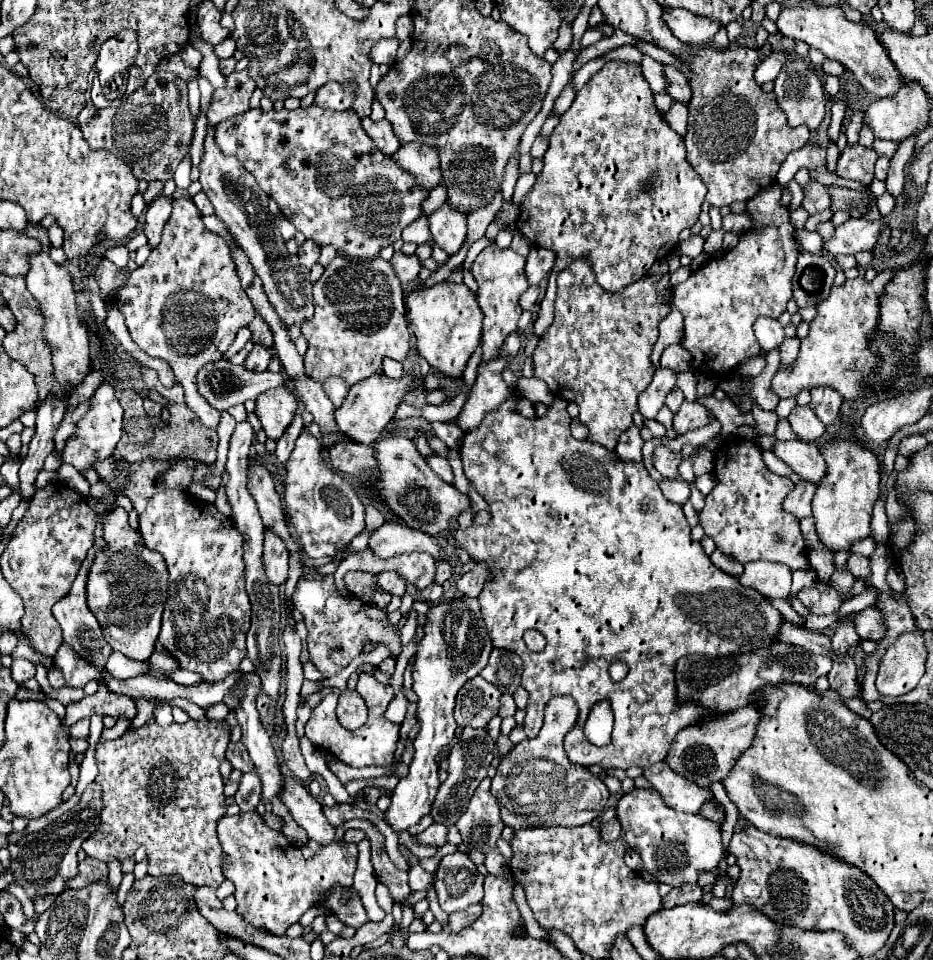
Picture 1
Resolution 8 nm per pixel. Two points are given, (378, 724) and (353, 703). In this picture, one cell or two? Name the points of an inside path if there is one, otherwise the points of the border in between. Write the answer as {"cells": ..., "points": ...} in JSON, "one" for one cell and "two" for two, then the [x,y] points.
{"cells":"two","points":[[339,694],[336,707],[339,722],[341,726],[349,730],[357,730],[367,721],[368,707],[356,690]]}

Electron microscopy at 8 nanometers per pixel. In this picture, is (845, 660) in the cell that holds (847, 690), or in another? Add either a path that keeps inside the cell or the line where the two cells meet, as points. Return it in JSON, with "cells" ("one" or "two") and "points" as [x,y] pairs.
{"cells":"one","points":[[850,665]]}

